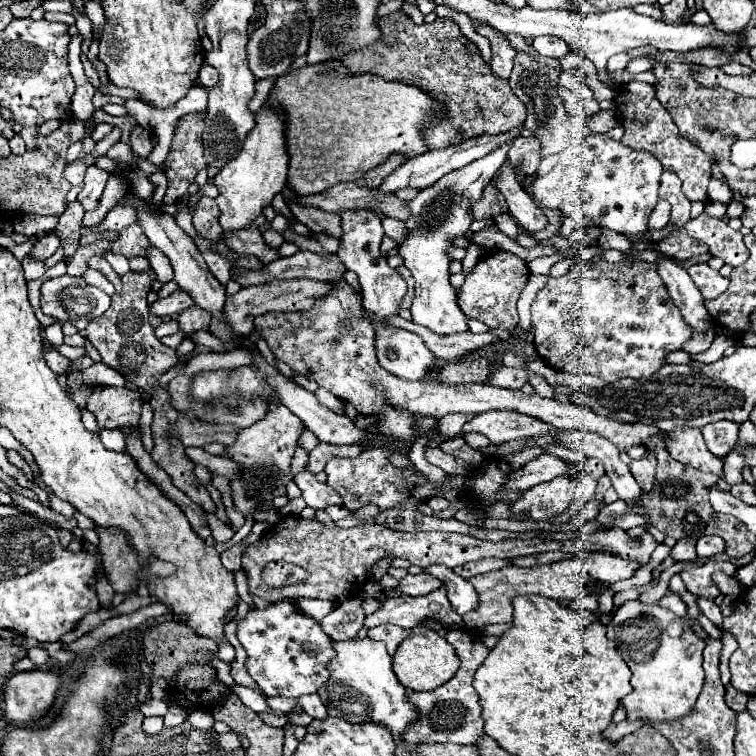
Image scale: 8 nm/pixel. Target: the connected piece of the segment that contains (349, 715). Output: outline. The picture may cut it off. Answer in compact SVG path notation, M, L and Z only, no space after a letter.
M371 638L333 642L337 656L331 660L331 676L325 686L321 686L319 696L329 710L329 716L345 718L347 722L377 722L399 740L419 720L419 710L407 700L407 692L397 680L391 668L391 656L387 654L383 642Z

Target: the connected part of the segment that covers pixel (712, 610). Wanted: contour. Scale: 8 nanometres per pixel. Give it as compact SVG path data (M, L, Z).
M699 598L697 600L697 604L699 604L699 608L701 608L701 612L717 626L717 628L721 628L723 626L723 616L721 616L721 608L713 602L713 600L705 600L705 598Z

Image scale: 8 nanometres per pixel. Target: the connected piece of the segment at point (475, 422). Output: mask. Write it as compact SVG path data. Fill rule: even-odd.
M489 410L475 414L465 426L463 432L483 432L491 444L503 444L509 440L541 436L553 432L555 428L525 414L507 412L507 410Z

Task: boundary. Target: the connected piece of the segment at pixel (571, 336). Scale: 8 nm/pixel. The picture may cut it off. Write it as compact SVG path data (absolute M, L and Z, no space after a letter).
M601 260L593 266L577 262L567 274L549 278L547 286L539 290L531 304L531 314L531 332L535 336L533 344L545 362L569 374L595 374L607 382L655 374L665 364L665 356L681 350L681 346L691 338L689 326L685 324L679 308L671 302L661 276L657 274L657 264L649 262L611 264Z

